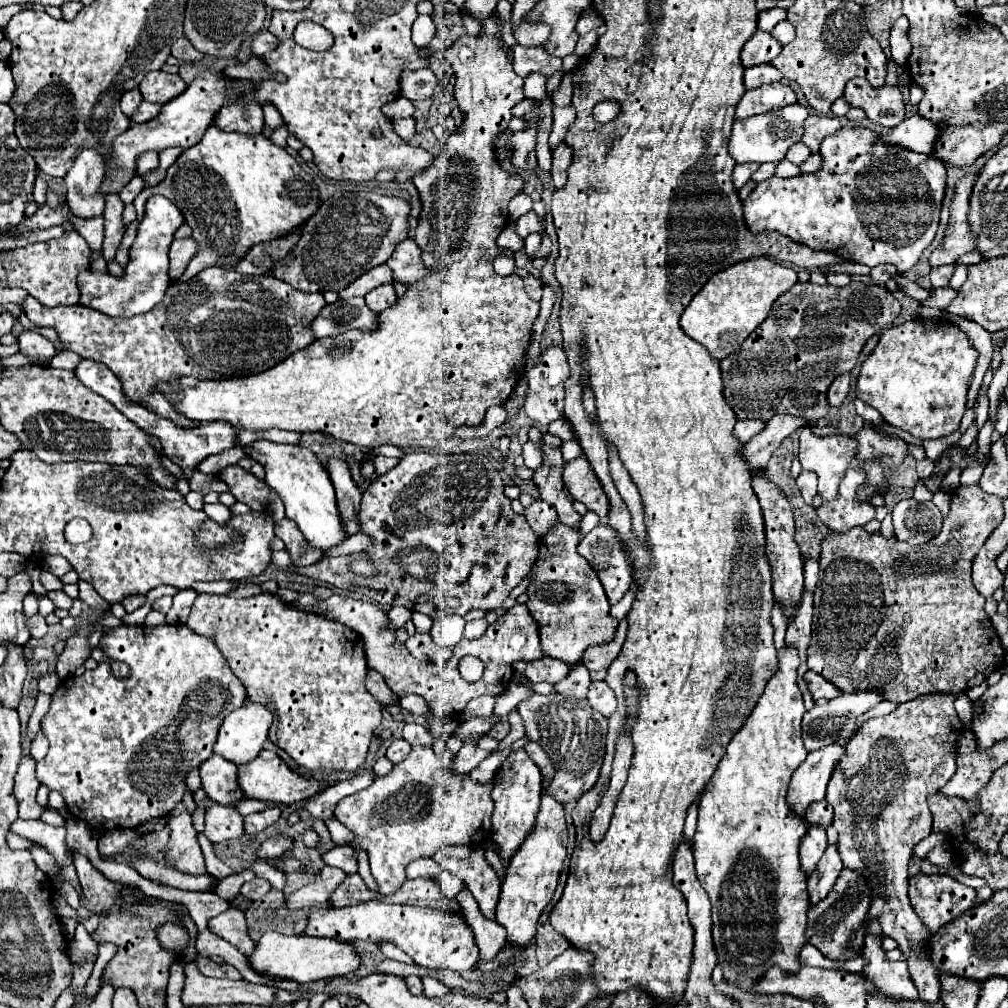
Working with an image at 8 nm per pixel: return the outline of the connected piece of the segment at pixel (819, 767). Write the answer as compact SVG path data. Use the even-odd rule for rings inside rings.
M829 744L809 752L807 760L795 770L795 776L791 778L791 808L795 808L795 812L803 814L809 802L825 798L827 782L843 756L845 746L839 744Z

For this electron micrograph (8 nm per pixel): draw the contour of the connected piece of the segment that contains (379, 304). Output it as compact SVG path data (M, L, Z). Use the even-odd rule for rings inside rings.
M383 284L383 286L375 288L375 290L371 290L371 292L365 296L365 300L367 300L367 306L371 306L373 312L379 314L379 312L383 312L385 308L389 308L389 306L395 304L395 300L397 300L395 288L393 288L393 284Z

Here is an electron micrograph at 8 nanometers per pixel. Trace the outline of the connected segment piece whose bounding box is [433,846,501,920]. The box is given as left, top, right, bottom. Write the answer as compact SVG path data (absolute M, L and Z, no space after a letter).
M447 846L441 848L433 856L445 870L459 876L463 884L471 890L475 900L479 902L481 914L487 920L495 918L495 904L499 902L501 880L485 860L483 850L477 846Z

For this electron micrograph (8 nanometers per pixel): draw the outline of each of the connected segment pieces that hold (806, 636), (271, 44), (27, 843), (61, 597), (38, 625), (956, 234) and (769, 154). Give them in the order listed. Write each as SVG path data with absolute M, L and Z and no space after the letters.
M803 592L803 600L801 600L801 606L797 608L789 628L787 628L787 638L785 638L785 644L791 648L797 648L799 652L799 660L801 660L801 666L799 666L799 676L797 676L797 682L799 682L799 688L803 692L803 700L805 700L805 708L811 710L815 706L811 694L807 692L807 684L803 680L803 674L809 670L807 668L807 648L809 648L809 642L811 642L811 614L813 614L813 594L809 592Z
M261 30L261 32L257 32L253 38L251 38L251 50L253 50L253 54L267 54L267 52L271 52L271 48L275 48L275 36L271 36L271 32L267 32L267 30Z
M9 832L9 834L7 834L7 846L9 846L11 850L29 850L31 846L37 846L37 848L39 848L41 844L37 844L37 842L33 842L33 840L29 840L29 838L21 838L21 836Z
M57 590L57 592L49 592L47 594L49 596L49 600L57 606L57 608L65 608L65 610L69 610L71 606L73 606L73 598L69 598L65 592L61 592L61 590Z
M35 614L29 618L29 632L33 638L43 638L47 634L47 622L41 614Z
M967 174L961 178L955 186L955 198L951 204L951 218L945 230L943 244L935 248L929 256L929 264L943 266L943 264L953 264L957 262L959 256L975 250L975 240L971 240L971 230L967 224L967 212L969 212L969 196L971 188L975 184L979 174Z
M791 104L785 108L779 108L777 112L765 112L759 116L751 116L747 120L735 120L731 140L729 140L729 154L737 164L745 162L779 162L785 158L787 150L801 142L803 138L803 122L809 116L807 108L803 104Z

